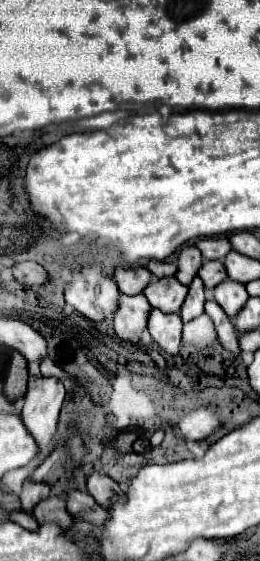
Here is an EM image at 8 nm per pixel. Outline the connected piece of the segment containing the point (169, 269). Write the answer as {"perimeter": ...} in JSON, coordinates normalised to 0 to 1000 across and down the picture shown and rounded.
{"perimeter":[[[569,465],[562,476],[577,480],[577,487],[592,487],[600,494],[654,494],[677,487],[677,472],[646,469],[646,465]]]}

